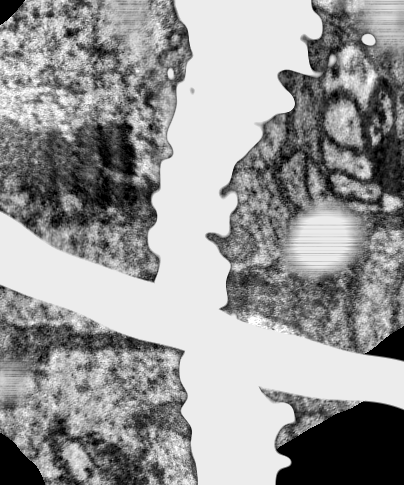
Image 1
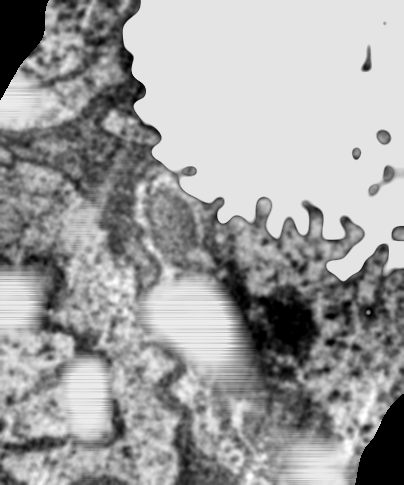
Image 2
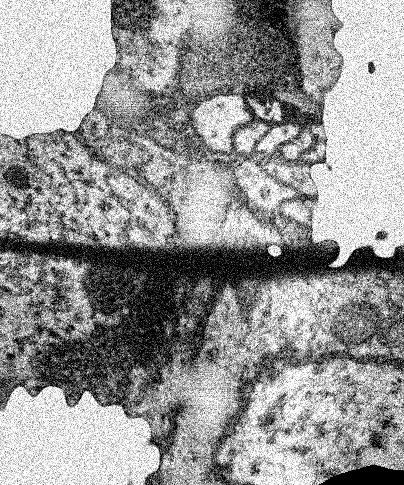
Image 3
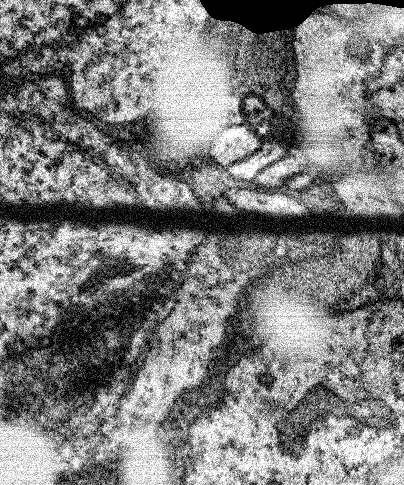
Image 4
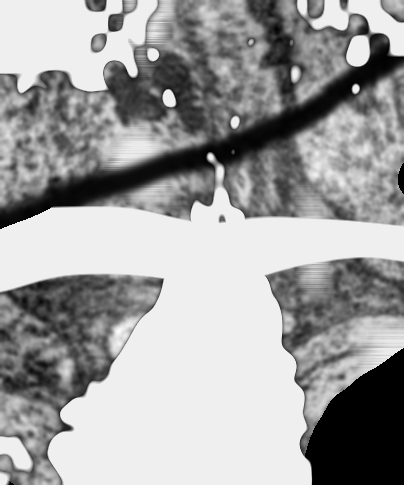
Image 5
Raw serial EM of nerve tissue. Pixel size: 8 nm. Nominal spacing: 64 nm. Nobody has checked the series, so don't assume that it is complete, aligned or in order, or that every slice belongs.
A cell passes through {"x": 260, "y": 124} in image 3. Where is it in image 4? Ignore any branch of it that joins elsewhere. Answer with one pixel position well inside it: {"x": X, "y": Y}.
{"x": 234, "y": 145}

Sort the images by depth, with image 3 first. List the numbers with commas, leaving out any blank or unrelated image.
3, 2, 5, 1, 4

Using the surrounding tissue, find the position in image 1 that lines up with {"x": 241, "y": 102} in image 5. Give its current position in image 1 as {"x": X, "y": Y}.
{"x": 127, "y": 242}

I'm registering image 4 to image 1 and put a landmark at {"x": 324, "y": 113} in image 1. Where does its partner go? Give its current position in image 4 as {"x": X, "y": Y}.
{"x": 220, "y": 159}

